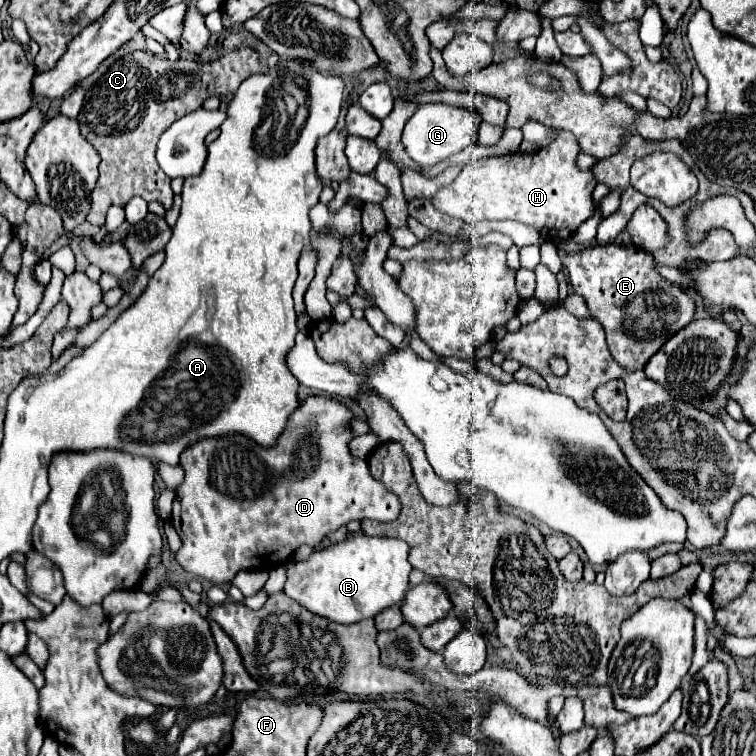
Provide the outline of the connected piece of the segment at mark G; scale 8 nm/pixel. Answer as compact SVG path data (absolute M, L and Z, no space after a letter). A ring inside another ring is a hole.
M442 102L420 104L418 110L414 112L414 116L404 126L402 144L406 148L406 154L416 164L420 164L422 168L434 166L434 164L442 162L442 160L446 160L448 156L462 152L466 146L476 144L480 122L482 122L482 118L474 110L448 106L448 104L442 104Z

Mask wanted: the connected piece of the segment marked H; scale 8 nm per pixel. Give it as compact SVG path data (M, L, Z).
M560 132L548 148L542 148L534 154L516 152L502 158L482 158L468 162L452 184L438 190L438 194L432 198L432 204L436 210L460 218L466 224L474 224L480 220L516 220L542 232L546 240L566 240L580 228L582 222L590 218L590 212L594 212L592 190L596 186L596 178L592 172L582 172L576 166L574 160L578 158L578 154L580 146L574 134Z

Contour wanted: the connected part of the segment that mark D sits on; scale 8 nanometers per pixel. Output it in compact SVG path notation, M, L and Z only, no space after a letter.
M322 396L306 398L288 418L288 426L272 448L262 448L244 436L224 436L202 440L186 448L180 456L180 466L186 476L176 488L172 526L176 528L182 546L176 552L176 562L190 574L226 584L240 570L272 570L286 564L298 546L318 546L328 532L346 526L352 520L392 522L400 514L400 500L382 482L370 476L366 460L358 460L348 452L348 442L354 438L348 422L352 412Z

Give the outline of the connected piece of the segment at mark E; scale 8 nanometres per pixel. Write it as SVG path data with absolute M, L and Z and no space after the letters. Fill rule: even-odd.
M558 242L558 254L560 254L562 264L568 268L568 276L570 276L574 292L586 300L592 316L602 324L612 357L628 371L642 370L646 366L646 362L650 360L650 356L656 354L670 336L674 336L678 330L682 330L686 324L690 324L694 320L694 310L696 310L694 300L678 284L672 284L666 278L662 278L656 272L652 254L644 252L642 248L638 248L634 244L628 244L628 246L606 244L606 246L586 248L586 250L574 252L574 254L564 254L560 250L560 242ZM656 320L660 320L662 328L664 328L664 334L660 334L660 336L654 328Z

